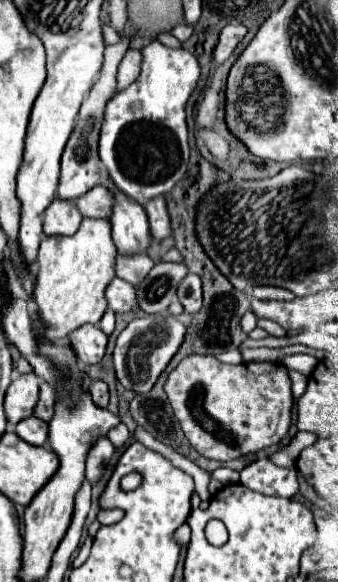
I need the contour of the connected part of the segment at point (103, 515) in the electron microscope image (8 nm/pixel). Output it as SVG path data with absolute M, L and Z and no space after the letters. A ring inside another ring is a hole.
M100 510L100 512L98 512L98 522L100 522L102 526L120 522L122 518L124 518L124 512L122 512L122 510Z

